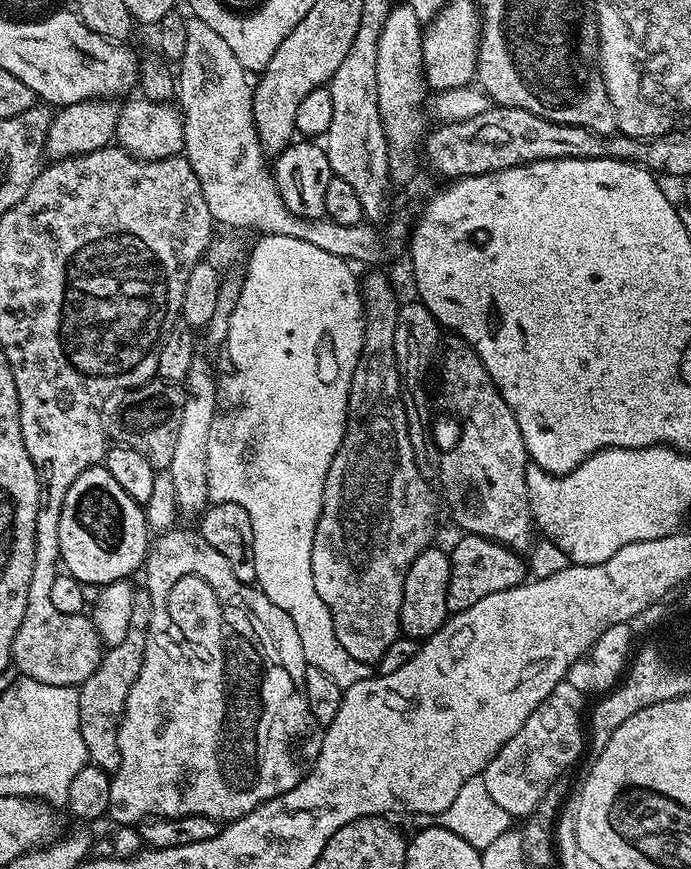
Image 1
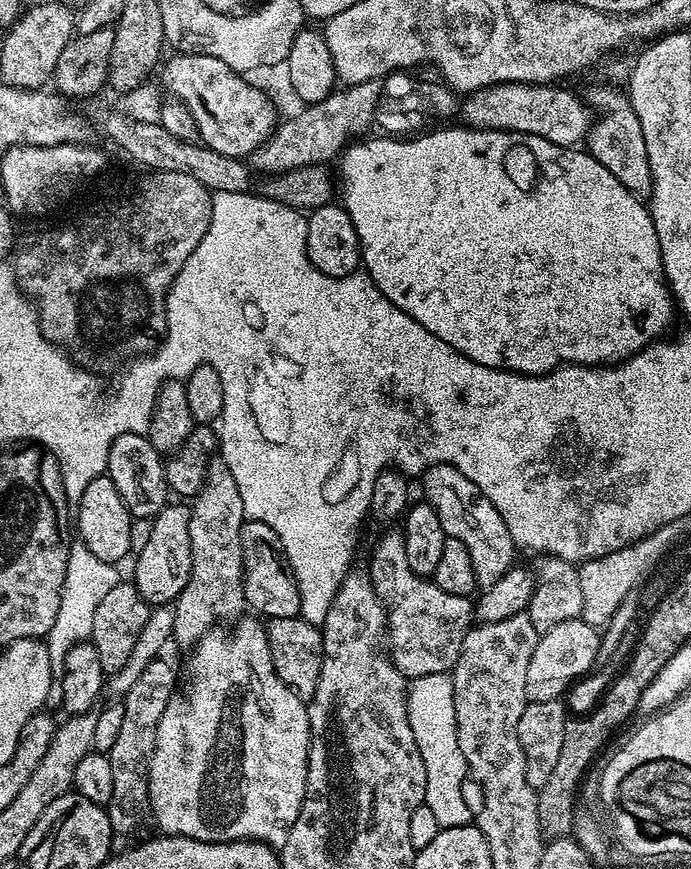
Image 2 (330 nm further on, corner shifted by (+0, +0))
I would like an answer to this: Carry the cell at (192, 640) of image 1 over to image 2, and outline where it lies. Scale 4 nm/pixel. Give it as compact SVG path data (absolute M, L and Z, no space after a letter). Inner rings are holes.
M245 615L229 628L229 632L224 626L211 628L192 645L188 693L184 697L173 696L162 714L162 722L158 722L156 749L148 767L152 818L155 827L166 836L185 836L215 844L259 840L279 850L294 822L298 822L306 794L308 705L278 678L268 645L268 629L255 615Z

